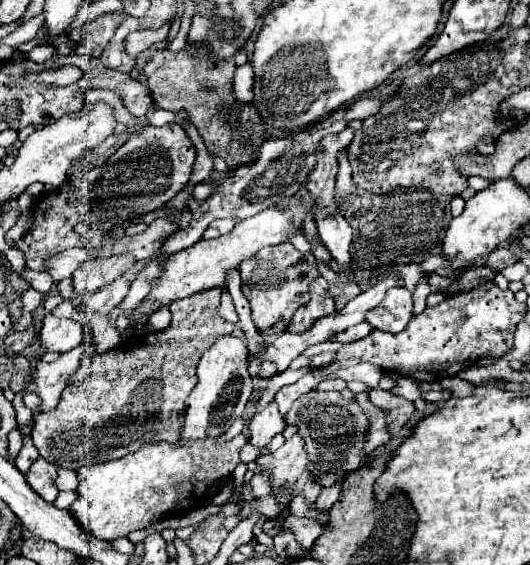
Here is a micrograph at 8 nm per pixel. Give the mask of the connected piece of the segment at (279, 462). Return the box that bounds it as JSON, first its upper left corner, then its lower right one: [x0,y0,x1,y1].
[257,435,321,503]

